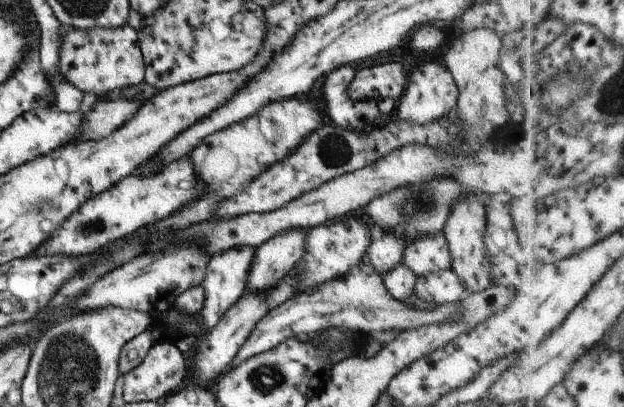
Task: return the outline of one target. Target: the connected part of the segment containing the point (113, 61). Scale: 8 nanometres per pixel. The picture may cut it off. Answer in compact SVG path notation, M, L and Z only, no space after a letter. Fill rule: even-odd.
M129 23L118 28L70 28L59 50L58 74L74 88L95 96L138 86L145 80L145 62L137 30Z

